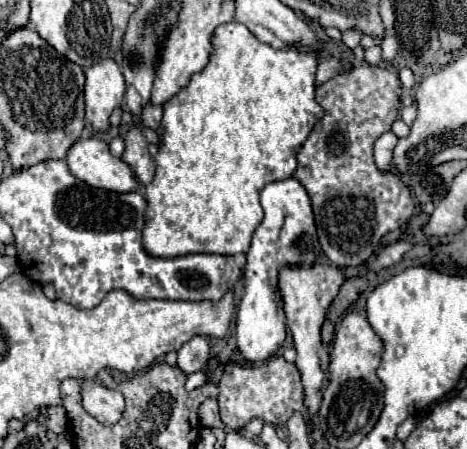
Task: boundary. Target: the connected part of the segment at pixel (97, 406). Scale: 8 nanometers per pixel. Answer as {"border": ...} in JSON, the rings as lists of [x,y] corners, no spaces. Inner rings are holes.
{"border":[[[79,380],[79,382],[83,408],[101,424],[117,424],[117,420],[121,420],[121,412],[125,410],[121,392],[105,388],[95,380]]]}

